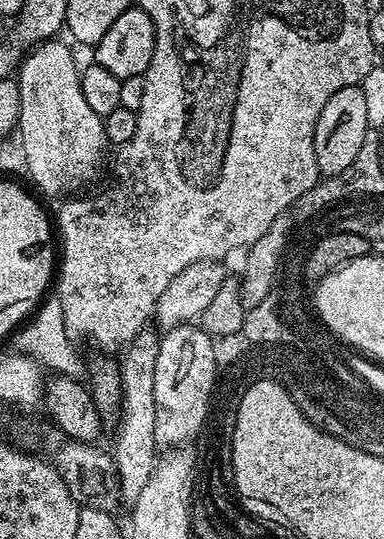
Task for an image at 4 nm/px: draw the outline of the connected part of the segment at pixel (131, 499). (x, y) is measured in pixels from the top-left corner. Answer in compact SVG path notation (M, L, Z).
M144 326L136 333L133 340L125 345L121 353L122 362L117 365L118 376L122 379L122 407L116 420L118 433L114 436L112 468L118 477L118 494L121 503L126 503L126 506L133 506L137 502L140 498L140 490L144 490L151 472L156 468L154 427L158 417L158 407L154 383L156 382L156 358L160 354L158 345L160 336L153 327L151 328Z

